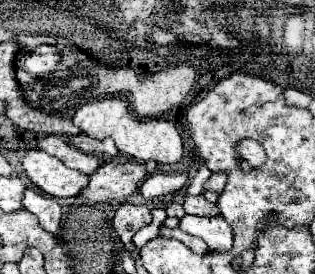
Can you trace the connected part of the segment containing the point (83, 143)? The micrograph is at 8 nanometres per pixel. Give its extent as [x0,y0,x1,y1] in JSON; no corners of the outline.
[68,133,118,157]

